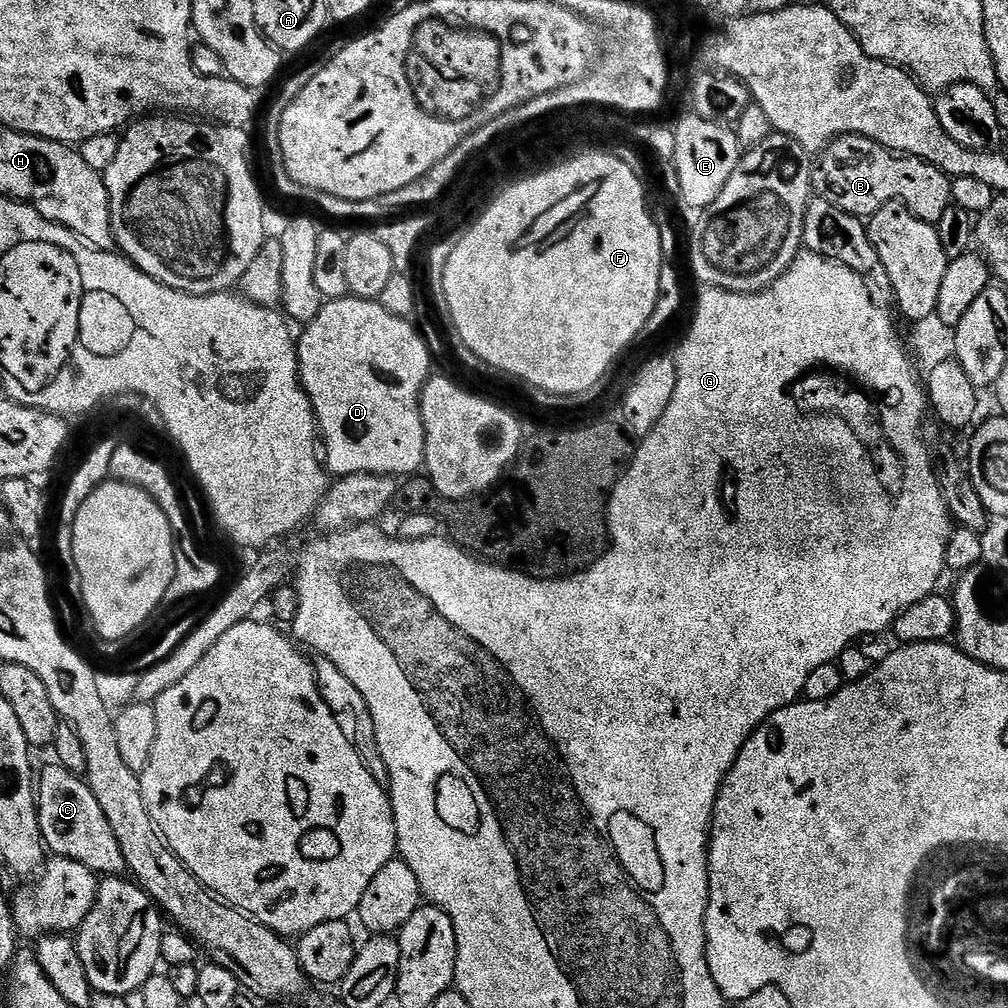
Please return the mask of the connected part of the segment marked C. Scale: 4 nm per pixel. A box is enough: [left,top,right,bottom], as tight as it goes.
[36,762,128,877]

